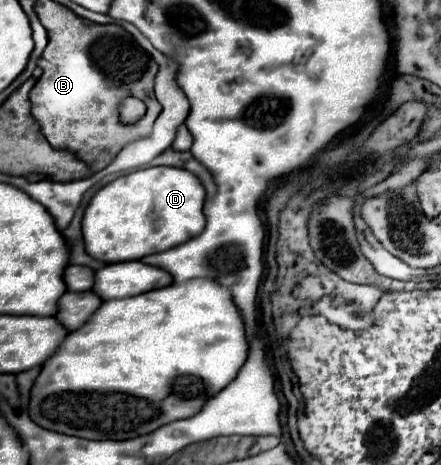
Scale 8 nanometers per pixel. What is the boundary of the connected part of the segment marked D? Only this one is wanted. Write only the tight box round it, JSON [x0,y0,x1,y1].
[82,166,206,264]

